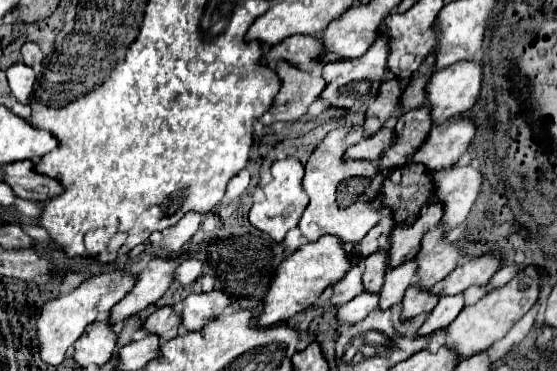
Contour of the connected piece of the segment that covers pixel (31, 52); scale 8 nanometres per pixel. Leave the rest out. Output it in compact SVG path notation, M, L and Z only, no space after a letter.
M26 42L26 44L22 44L20 54L22 54L22 58L24 58L24 64L28 64L28 66L32 66L32 64L40 64L42 58L44 58L44 54L40 52L40 48L38 48L34 42Z

